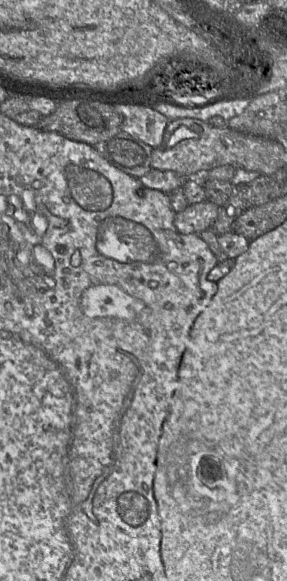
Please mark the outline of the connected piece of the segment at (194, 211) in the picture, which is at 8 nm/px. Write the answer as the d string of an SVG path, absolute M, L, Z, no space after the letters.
M206 200L190 204L176 213L174 224L183 234L199 234L210 229L219 213L219 206Z

